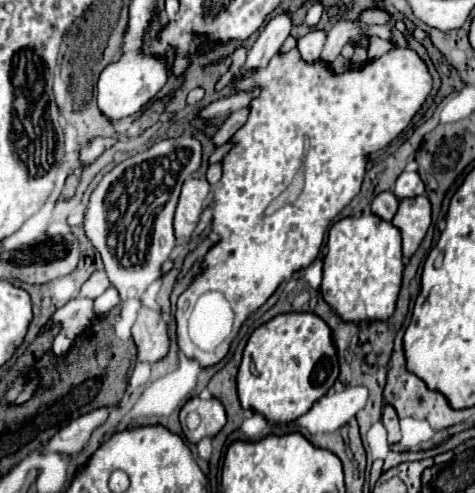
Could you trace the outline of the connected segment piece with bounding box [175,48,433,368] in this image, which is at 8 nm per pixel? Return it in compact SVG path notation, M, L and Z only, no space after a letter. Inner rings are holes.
M293 48L289 52L277 52L265 68L255 68L239 78L233 78L231 88L241 92L259 88L259 96L251 98L247 106L247 122L231 138L233 148L223 156L223 178L213 188L213 232L221 238L205 254L201 272L179 296L175 310L179 352L185 358L195 360L201 368L211 368L219 364L227 356L241 324L277 292L283 280L291 278L297 270L307 268L317 258L333 218L361 190L367 170L367 154L385 148L407 128L411 118L423 108L425 100L429 98L433 78L427 64L411 48L393 48L381 58L369 60L359 68L349 68L343 74L335 74L331 66L323 60L305 62L299 50ZM299 172L305 172L305 186L299 198L269 214L267 210L271 202L291 186L293 178ZM205 290L219 290L227 294L235 310L235 328L187 328L191 308Z

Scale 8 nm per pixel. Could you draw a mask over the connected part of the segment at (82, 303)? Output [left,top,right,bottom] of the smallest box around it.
[53,298,95,339]

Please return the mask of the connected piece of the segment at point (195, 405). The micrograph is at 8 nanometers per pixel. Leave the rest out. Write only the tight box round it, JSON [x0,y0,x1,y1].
[181,396,225,442]

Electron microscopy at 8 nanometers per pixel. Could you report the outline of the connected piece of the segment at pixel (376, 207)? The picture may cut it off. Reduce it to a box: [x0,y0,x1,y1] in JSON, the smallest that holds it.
[371,190,399,220]

